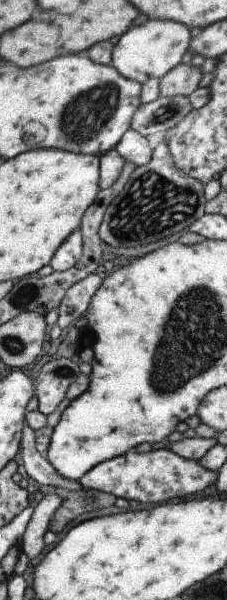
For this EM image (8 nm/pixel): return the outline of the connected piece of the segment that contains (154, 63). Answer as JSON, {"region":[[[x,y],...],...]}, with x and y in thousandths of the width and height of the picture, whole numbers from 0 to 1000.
{"region":[[[661,32],[617,42],[577,43],[498,75],[480,108],[546,132],[581,132],[626,140],[652,132],[709,130],[767,110],[793,107],[802,92],[828,85],[846,65],[846,52],[784,38],[705,32]]]}

